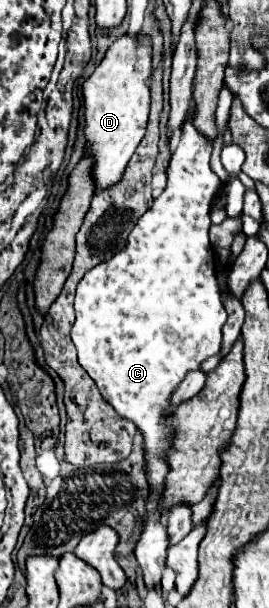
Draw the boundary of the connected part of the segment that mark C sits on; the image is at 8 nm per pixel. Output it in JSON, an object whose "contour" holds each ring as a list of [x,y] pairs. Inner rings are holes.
{"contour":[[[187,119],[181,131],[181,141],[167,167],[169,181],[165,191],[137,221],[133,233],[129,235],[127,247],[103,265],[93,267],[77,285],[75,295],[77,319],[71,329],[71,339],[79,355],[79,365],[93,377],[103,399],[111,403],[121,417],[127,417],[137,425],[137,429],[143,433],[145,449],[149,451],[147,479],[151,485],[153,501],[149,503],[145,531],[135,547],[135,557],[139,561],[147,589],[155,589],[161,583],[167,557],[167,513],[161,511],[159,503],[167,475],[167,461],[163,459],[163,455],[173,443],[173,427],[171,417],[163,417],[163,411],[169,407],[169,397],[173,389],[185,379],[185,375],[191,369],[199,369],[201,361],[205,361],[207,357],[219,353],[221,329],[227,321],[227,313],[223,309],[217,287],[215,253],[209,243],[209,213],[213,199],[221,189],[219,177],[209,167],[211,151],[211,141],[193,127],[191,119]]]}

